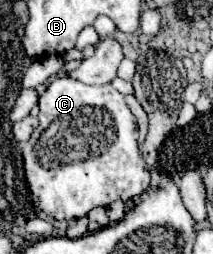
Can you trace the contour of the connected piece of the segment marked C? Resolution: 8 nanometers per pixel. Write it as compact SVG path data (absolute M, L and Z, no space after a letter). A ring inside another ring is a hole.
M58 75L40 95L40 125L22 147L26 181L38 207L54 219L78 219L92 207L138 197L150 181L138 153L136 117L112 85L96 87ZM122 143L122 145L120 145Z

